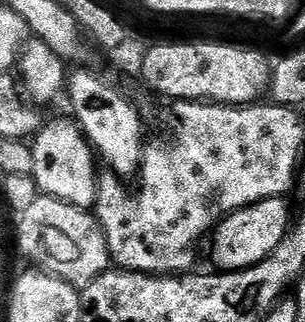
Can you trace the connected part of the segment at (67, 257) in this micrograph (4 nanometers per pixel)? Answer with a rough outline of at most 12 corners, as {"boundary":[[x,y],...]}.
{"boundary":[[38,195],[16,220],[36,268],[87,286],[110,268],[90,210]]}

